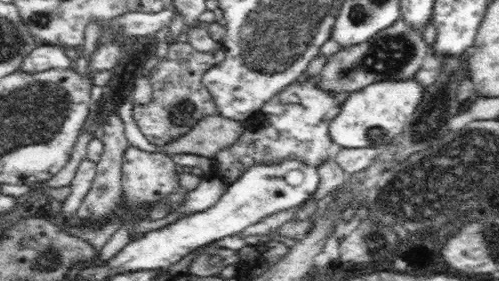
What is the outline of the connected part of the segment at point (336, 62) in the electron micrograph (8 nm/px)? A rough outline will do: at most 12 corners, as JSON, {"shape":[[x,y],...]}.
{"shape":[[402,18],[328,57],[317,85],[405,81],[430,47]]}

